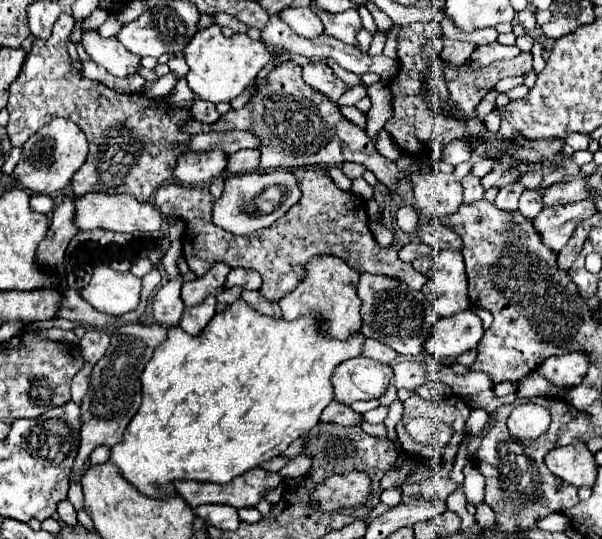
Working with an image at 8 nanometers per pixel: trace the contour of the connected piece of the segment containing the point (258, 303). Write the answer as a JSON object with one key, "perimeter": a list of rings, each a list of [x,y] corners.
{"perimeter":[[[242,290],[242,298],[244,298],[246,302],[250,302],[250,306],[252,306],[254,310],[258,310],[258,312],[262,312],[262,314],[266,314],[266,316],[272,316],[272,318],[280,318],[280,316],[282,316],[278,302],[270,302],[270,300],[262,298],[260,290]]]}

